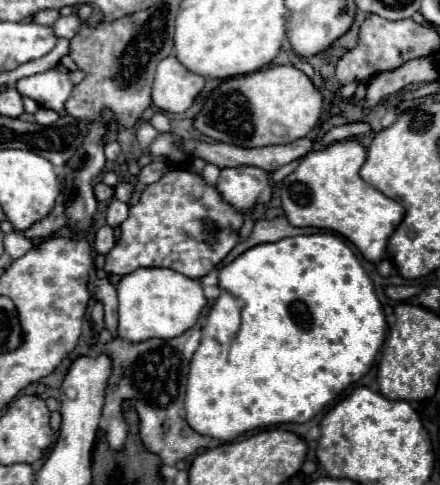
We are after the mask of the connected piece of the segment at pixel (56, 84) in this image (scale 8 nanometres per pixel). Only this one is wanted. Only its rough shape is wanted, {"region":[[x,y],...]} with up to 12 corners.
{"region":[[48,69],[16,89],[40,107],[62,111],[74,89],[68,73]]}

